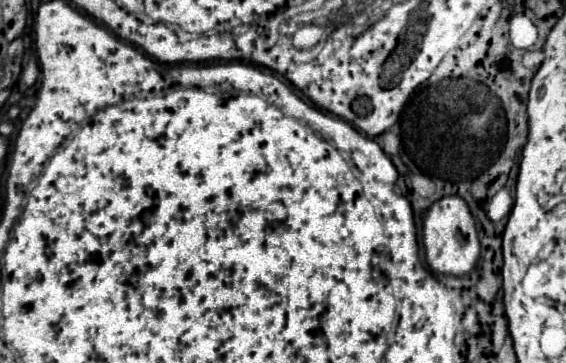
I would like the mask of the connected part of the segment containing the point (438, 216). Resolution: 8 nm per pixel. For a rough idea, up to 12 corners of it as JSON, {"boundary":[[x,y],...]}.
{"boundary":[[462,197],[436,201],[422,236],[433,272],[462,277],[480,241]]}

